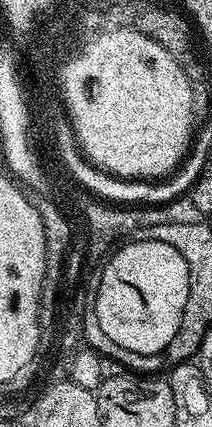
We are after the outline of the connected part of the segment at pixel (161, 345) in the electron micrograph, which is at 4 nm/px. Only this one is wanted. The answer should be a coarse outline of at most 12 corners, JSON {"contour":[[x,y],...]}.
{"contour":[[125,242],[96,289],[132,351],[174,341],[190,285],[174,245]]}

